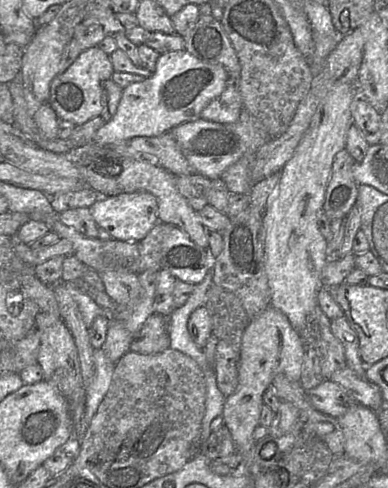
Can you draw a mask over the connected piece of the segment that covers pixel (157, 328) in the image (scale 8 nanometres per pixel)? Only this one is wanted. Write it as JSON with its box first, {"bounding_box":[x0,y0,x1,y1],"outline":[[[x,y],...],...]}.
{"bounding_box":[129,313,169,354],"outline":[[[153,313],[134,333],[129,350],[140,354],[155,354],[169,348],[166,318]]]}

